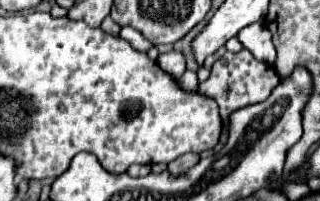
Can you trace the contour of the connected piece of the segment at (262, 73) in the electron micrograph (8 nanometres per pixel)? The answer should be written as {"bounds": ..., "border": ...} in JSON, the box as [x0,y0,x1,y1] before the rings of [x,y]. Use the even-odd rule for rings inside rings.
{"bounds":[198,48,280,144],"border":[[[246,48],[240,50],[240,52],[236,52],[236,54],[226,52],[222,58],[218,58],[214,62],[210,78],[198,86],[198,92],[204,94],[204,96],[214,98],[218,102],[218,106],[220,106],[220,114],[222,114],[222,120],[224,120],[224,132],[222,132],[220,144],[226,144],[230,114],[236,112],[238,108],[244,108],[244,106],[250,106],[250,104],[266,100],[270,96],[272,88],[278,84],[278,80],[280,78],[274,72],[274,68],[270,64],[266,64],[266,62],[256,60]]]}

